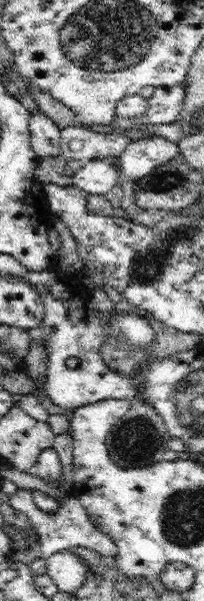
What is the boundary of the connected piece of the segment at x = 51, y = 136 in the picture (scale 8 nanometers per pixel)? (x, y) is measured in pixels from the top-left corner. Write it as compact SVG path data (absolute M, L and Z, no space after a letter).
M41 110L30 115L30 140L36 159L40 162L45 157L60 155L60 131L57 123Z

